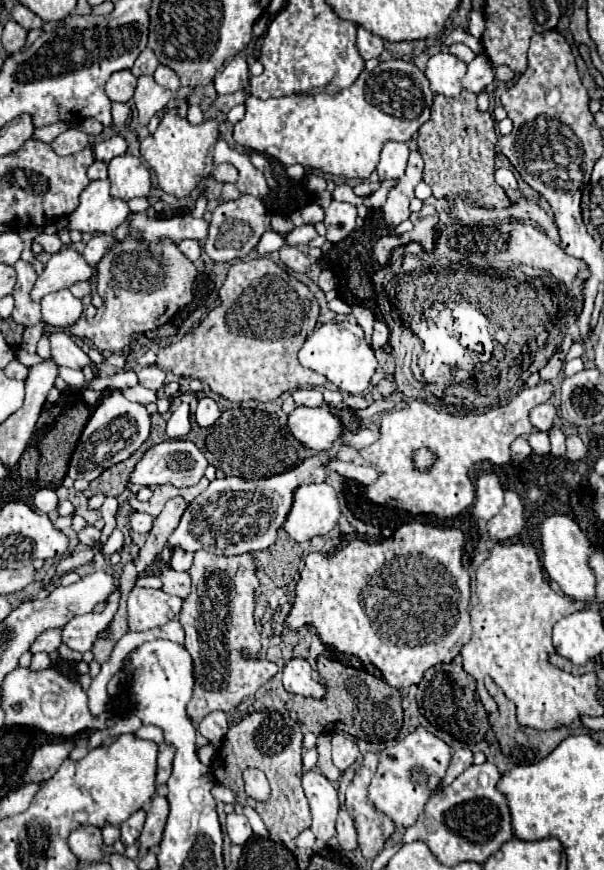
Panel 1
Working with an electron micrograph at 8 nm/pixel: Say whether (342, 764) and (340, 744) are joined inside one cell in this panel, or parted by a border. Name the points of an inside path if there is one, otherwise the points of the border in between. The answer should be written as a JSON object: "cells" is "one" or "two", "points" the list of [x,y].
{"cells":"one","points":[[342,754]]}

